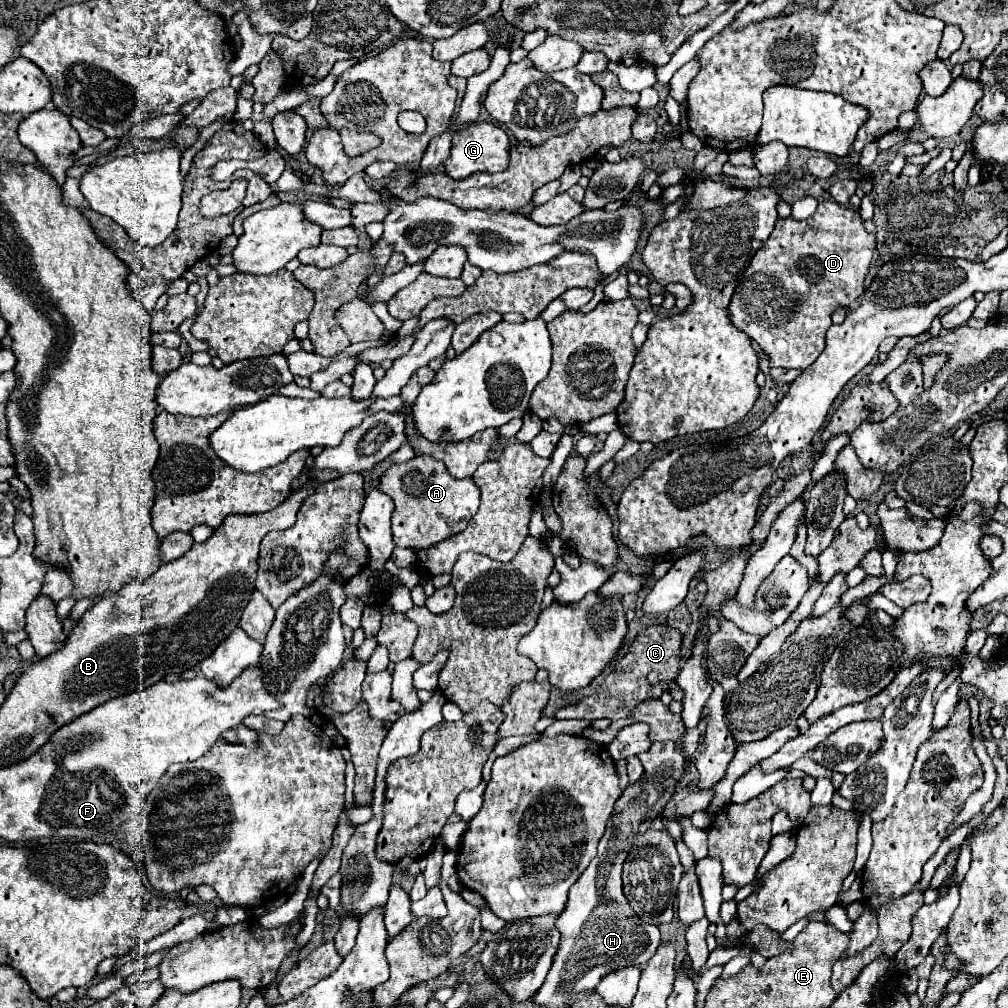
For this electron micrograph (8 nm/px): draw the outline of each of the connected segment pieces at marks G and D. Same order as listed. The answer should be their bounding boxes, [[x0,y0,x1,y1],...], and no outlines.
[[443,123,509,179],[729,201,875,369]]

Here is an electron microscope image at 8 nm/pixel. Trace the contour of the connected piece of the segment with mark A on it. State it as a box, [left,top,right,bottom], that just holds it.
[379,455,479,549]

